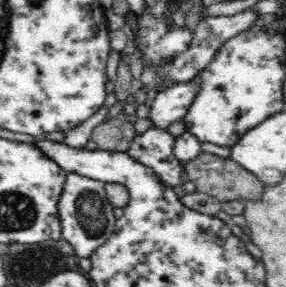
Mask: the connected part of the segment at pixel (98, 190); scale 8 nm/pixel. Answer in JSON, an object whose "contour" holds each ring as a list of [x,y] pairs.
{"contour":[[[68,172],[64,194],[59,202],[61,234],[66,243],[70,243],[78,259],[88,259],[91,253],[100,247],[114,231],[116,218],[108,197],[105,184],[80,175]]]}

